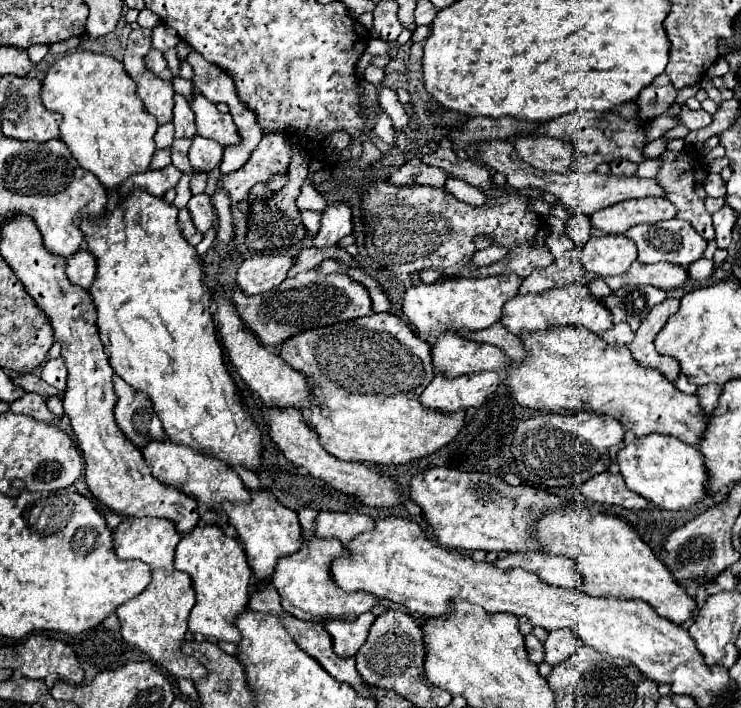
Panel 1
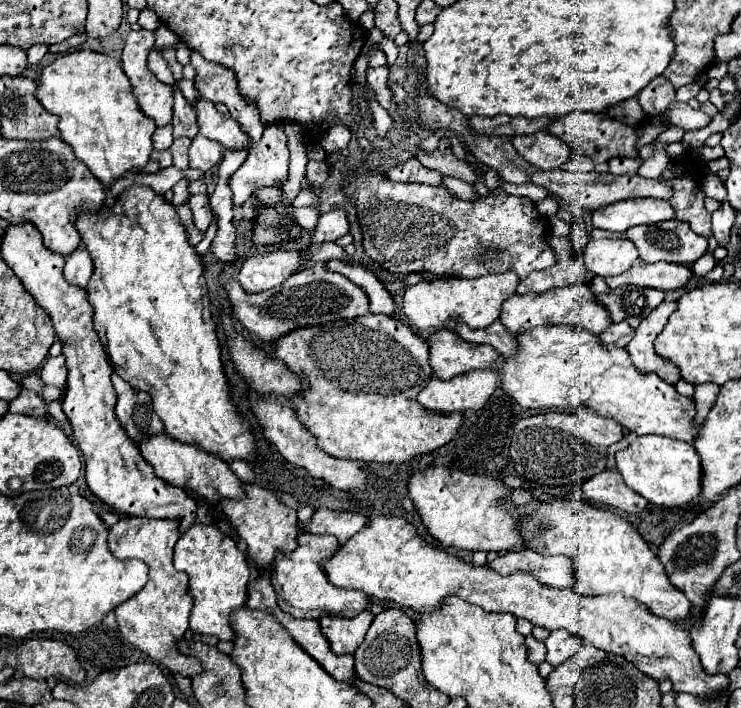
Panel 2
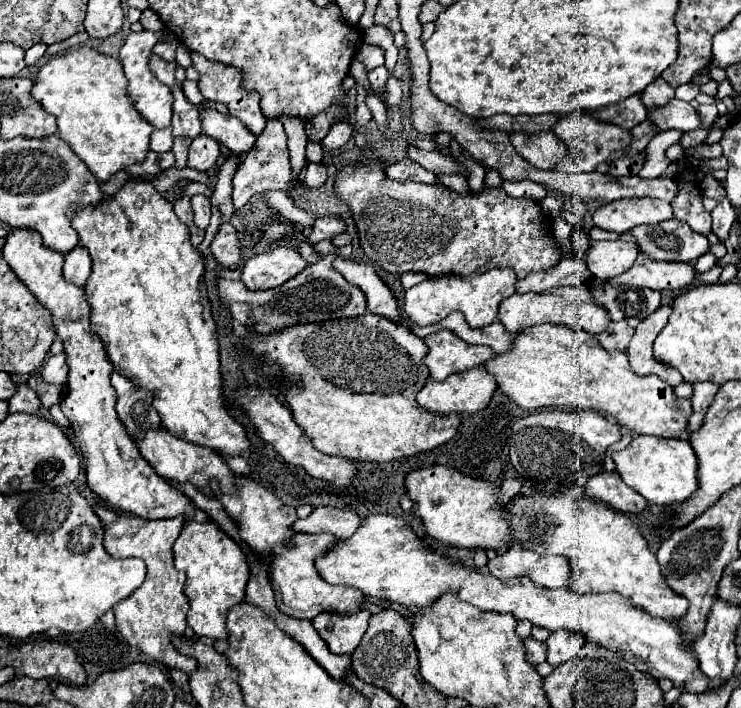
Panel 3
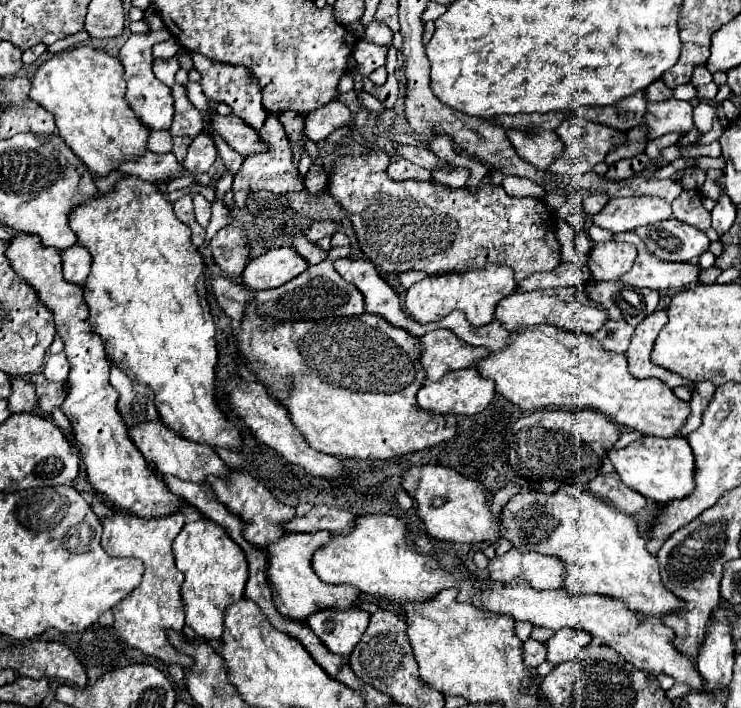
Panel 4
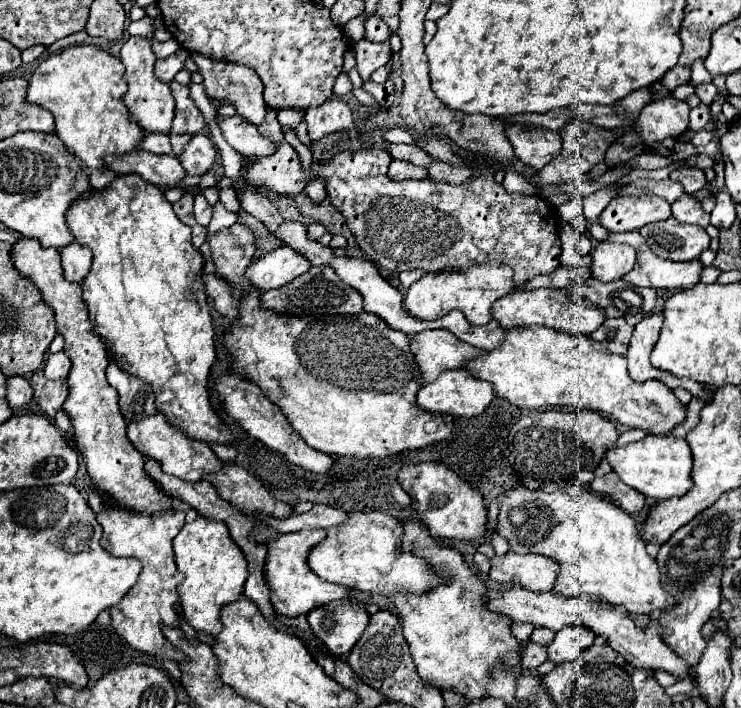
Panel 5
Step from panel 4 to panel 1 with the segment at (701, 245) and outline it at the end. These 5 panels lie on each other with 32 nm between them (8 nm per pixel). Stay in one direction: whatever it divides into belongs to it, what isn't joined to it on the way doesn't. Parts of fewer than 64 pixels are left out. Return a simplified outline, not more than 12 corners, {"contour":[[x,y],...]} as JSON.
{"contour":[[678,218],[626,232],[638,262],[690,266],[706,240]]}

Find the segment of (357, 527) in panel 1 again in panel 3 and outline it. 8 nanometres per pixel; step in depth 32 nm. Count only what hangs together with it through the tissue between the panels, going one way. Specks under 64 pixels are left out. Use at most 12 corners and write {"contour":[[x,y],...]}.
{"contour":[[314,508],[294,528],[346,540],[360,528],[356,512]]}

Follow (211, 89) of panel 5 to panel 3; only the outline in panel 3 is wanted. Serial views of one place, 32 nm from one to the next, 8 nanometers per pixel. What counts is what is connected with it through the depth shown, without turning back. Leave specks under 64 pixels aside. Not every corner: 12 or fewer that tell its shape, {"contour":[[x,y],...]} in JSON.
{"contour":[[192,52],[204,98],[228,106],[254,134],[264,130],[258,96],[236,68]]}

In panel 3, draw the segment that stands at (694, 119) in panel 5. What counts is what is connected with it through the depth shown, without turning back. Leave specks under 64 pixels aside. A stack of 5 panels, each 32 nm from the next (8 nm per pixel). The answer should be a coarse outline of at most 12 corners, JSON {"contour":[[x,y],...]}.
{"contour":[[700,104],[698,112],[704,118],[704,128],[718,116],[714,104]]}

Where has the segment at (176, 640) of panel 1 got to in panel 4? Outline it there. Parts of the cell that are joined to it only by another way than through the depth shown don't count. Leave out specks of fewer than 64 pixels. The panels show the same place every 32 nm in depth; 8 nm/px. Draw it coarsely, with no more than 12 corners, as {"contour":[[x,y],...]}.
{"contour":[[184,514],[102,520],[102,548],[136,556],[144,578],[112,608],[134,648],[192,668],[168,630],[182,632],[184,576],[172,542]]}

